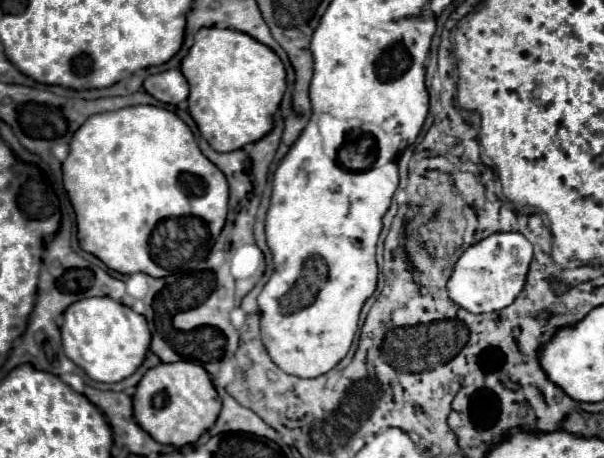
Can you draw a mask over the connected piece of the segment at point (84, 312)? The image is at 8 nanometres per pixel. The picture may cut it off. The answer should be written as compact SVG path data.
M89 297L71 304L63 316L61 336L65 356L83 368L91 380L119 382L131 376L143 362L151 342L151 332L147 320L129 306L109 297Z

